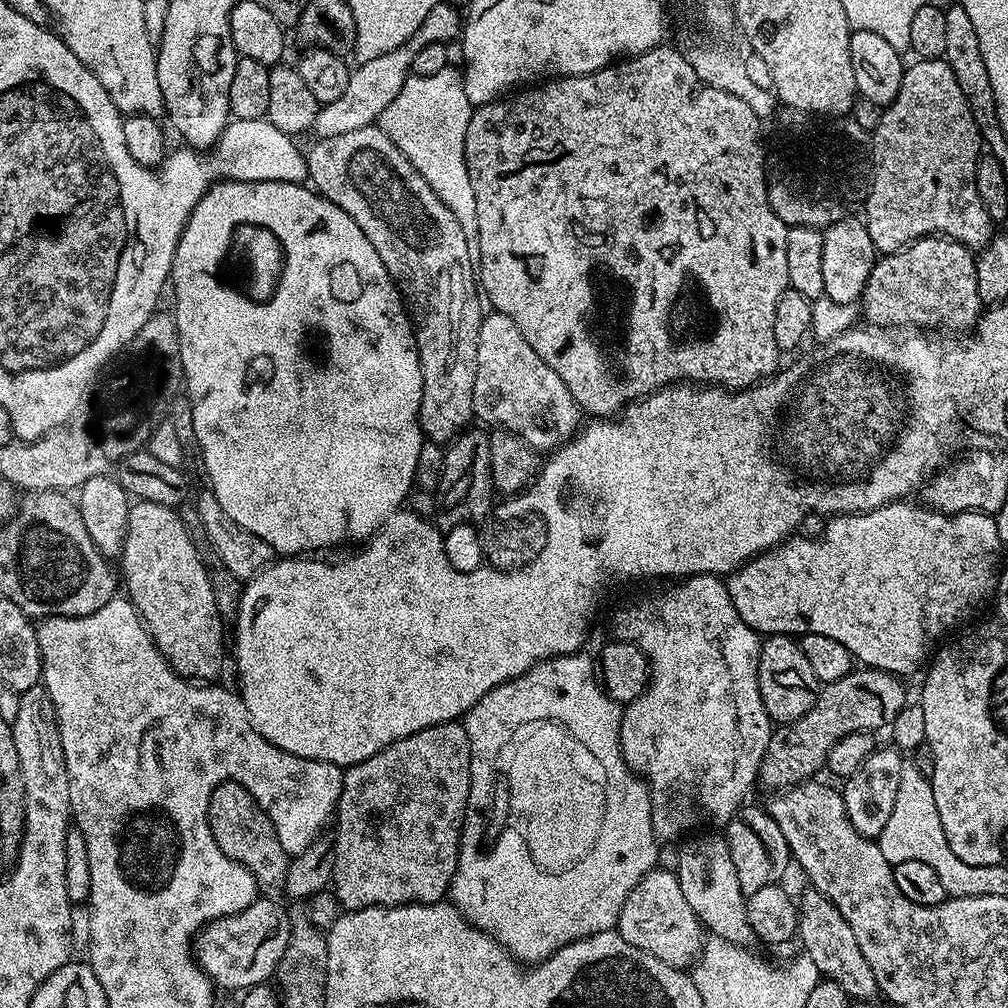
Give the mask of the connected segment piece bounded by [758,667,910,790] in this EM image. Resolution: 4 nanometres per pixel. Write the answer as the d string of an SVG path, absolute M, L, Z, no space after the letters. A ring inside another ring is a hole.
M861 667L846 678L838 678L838 682L823 685L817 691L816 701L809 712L794 722L779 725L773 731L760 763L759 783L764 783L771 790L805 783L817 775L819 768L827 765L836 740L855 732L875 733L876 728L887 729L893 718L909 703L910 696L904 693L904 683L893 673Z

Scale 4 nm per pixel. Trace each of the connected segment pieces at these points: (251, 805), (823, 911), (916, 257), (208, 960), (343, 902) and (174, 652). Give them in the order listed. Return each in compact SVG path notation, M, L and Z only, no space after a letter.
M233 780L222 781L210 794L208 825L218 850L249 872L261 889L283 889L290 857L282 850L276 833L272 831L270 818L258 806L258 802L244 787Z
M808 890L804 897L799 897L798 911L800 913L800 926L798 941L802 947L803 955L818 966L821 977L838 982L842 990L853 1000L877 999L878 989L874 970L870 970L870 962L862 958L862 949L854 939L854 930L846 923L846 918L838 914L838 906L831 904L821 892Z
M923 236L899 252L881 255L862 297L862 316L877 328L971 330L981 315L973 249L946 236Z
M257 898L246 910L233 916L210 920L194 941L194 959L217 989L247 990L269 983L276 975L282 954L290 942L287 907L272 900Z
M451 720L410 734L344 772L334 825L331 887L341 909L393 908L399 904L439 904L449 895L460 853L460 826L470 794L470 750L463 723Z
M136 500L128 510L128 529L126 530L126 542L124 543L124 554L122 563L124 563L124 572L122 568L122 584L128 587L126 592L127 599L132 601L136 607L136 613L139 614L144 627L148 629L148 633L152 636L153 642L158 646L158 650L166 658L166 662L178 675L183 676L185 680L193 682L212 682L217 679L216 675L224 668L224 624L225 621L219 614L218 606L215 605L213 591L211 590L211 582L208 577L209 569L200 561L201 549L196 547L194 542L190 540L190 536L186 532L176 508L167 508L158 502L146 502L145 500Z

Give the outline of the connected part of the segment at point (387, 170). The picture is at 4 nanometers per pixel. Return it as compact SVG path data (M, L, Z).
M380 127L350 130L350 134L334 134L334 138L317 139L315 143L306 152L311 187L334 202L334 206L346 210L346 214L358 222L358 230L370 238L370 246L378 250L382 266L386 266L390 278L406 301L406 311L414 325L422 366L420 430L431 443L447 445L474 420L472 395L482 319L482 296L474 279L474 256L466 242L466 234L462 234L458 218L454 218L454 214L442 206L442 198L438 198L438 194L426 186L426 178L422 178L422 174L410 166L406 154L402 154L402 150L390 142Z

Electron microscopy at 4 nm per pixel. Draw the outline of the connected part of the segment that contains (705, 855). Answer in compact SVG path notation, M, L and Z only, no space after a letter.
M708 834L693 835L679 845L680 861L674 871L682 886L682 895L712 936L743 948L752 948L757 939L752 933L750 918L746 918L748 901L738 886L738 870L734 870L734 862L730 858L730 846L723 835L704 835Z

